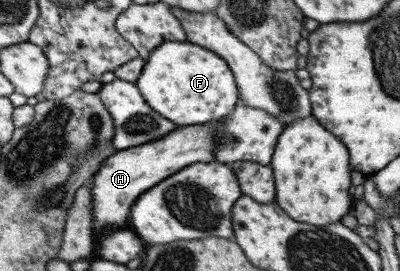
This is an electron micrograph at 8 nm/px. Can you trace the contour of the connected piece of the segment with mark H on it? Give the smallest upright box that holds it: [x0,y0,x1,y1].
[91,123,218,236]

